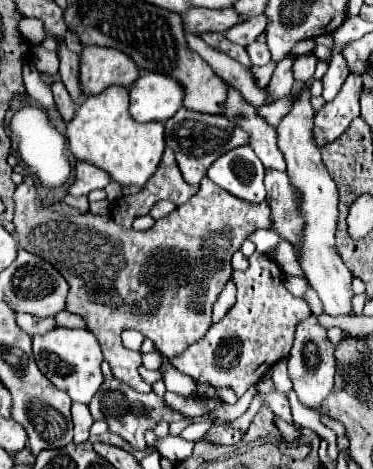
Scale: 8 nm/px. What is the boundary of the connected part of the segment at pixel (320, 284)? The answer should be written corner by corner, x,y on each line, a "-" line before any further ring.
302,89
294,95
292,109
282,117
276,127
278,149
282,151
288,163
288,175
294,185
298,185
302,193
302,213
306,219
304,231
304,249
300,249
300,267
304,269
310,285
316,289
324,303
324,313
336,315
354,315
352,313
352,273
342,263
336,247
334,247
334,231
338,219
338,191
332,177
320,157
320,147
314,141
314,109
310,105
310,91

